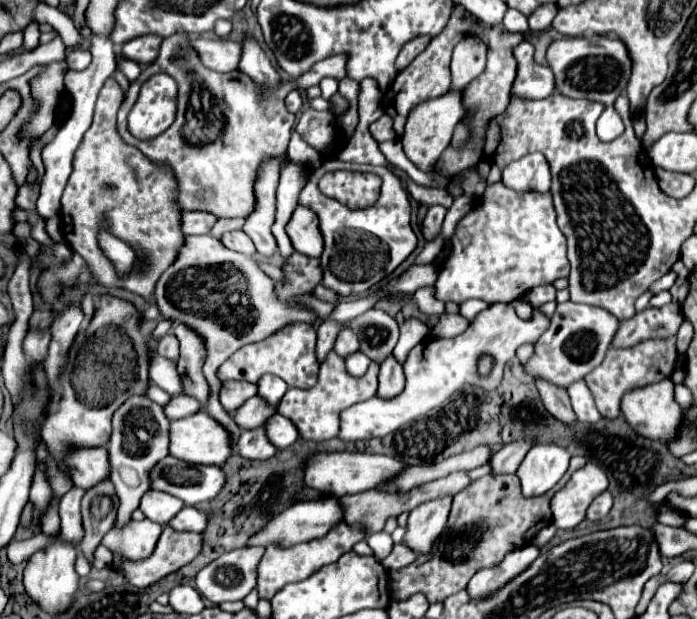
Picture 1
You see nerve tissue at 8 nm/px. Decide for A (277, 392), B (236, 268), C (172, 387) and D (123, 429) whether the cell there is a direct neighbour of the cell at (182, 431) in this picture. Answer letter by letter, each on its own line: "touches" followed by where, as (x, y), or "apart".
A: apart
B: touches (220, 424)
C: apart
D: touches (169, 437)

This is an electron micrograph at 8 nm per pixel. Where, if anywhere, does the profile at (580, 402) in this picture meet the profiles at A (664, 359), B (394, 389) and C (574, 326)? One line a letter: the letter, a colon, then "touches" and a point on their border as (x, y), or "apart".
A: touches (593, 398)
B: apart
C: touches (575, 381)

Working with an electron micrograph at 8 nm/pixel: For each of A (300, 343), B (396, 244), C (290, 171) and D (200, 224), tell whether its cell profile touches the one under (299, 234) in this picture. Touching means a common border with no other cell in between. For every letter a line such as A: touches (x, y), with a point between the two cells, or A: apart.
A: apart
B: touches (318, 226)
C: touches (286, 231)
D: apart

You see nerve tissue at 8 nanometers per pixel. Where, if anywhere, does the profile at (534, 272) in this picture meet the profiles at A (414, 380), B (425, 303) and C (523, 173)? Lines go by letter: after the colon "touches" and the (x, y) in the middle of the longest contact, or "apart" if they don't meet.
A: touches (498, 301)
B: touches (436, 297)
C: touches (523, 192)

